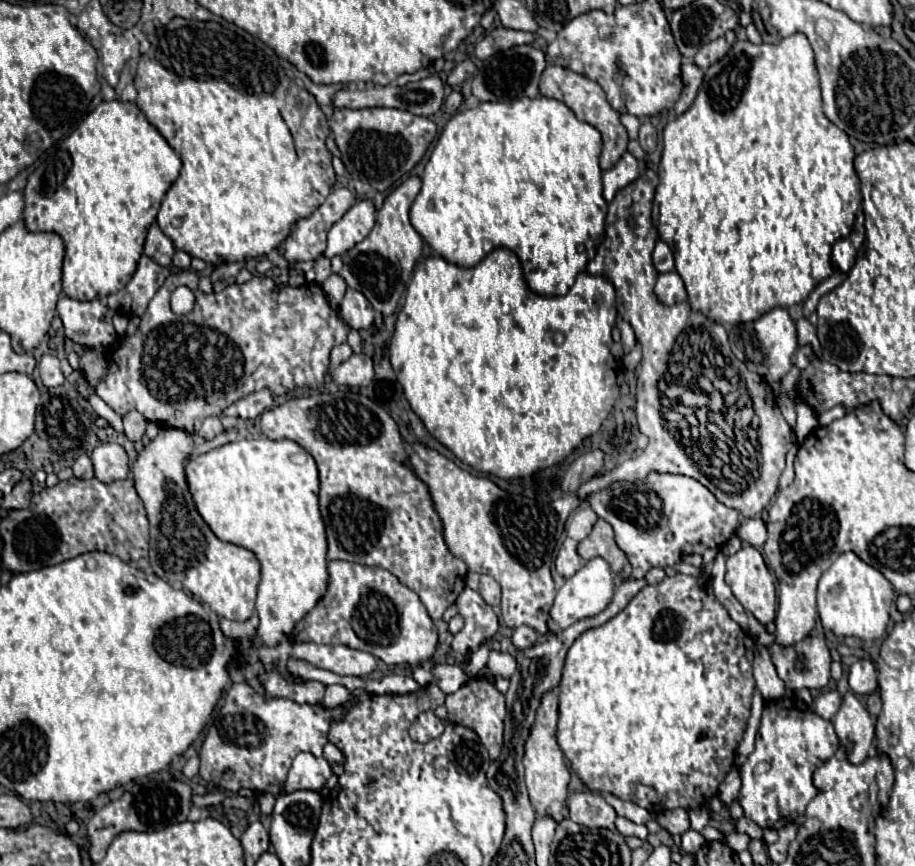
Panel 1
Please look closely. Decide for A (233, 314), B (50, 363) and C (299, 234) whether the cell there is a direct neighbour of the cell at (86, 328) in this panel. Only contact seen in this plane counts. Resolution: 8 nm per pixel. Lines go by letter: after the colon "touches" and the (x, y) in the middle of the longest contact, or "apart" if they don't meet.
A: touches (113, 343)
B: apart
C: apart

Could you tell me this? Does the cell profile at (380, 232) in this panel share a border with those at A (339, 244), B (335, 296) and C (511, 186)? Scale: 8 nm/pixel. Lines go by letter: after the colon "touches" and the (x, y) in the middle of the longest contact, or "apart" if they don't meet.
A: touches (365, 237)
B: touches (343, 280)
C: touches (409, 212)

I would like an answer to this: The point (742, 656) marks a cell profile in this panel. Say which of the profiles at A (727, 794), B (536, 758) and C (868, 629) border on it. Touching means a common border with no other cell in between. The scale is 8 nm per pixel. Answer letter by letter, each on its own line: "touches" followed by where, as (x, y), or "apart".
A: touches (723, 779)
B: touches (556, 736)
C: apart

